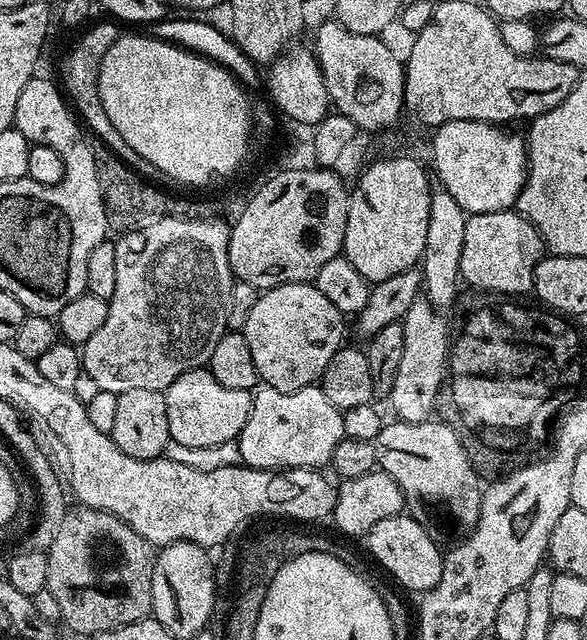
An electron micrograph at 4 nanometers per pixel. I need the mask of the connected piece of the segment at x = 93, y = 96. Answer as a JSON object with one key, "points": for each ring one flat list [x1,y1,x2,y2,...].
{"points":[[103,20,107,21,97,22,64,55,62,88,65,90,74,112,81,118,82,124,92,134,95,132,94,136,99,141,103,142,108,149,123,160,139,177,152,183,162,182,164,180,163,172,157,167,153,167,153,163,149,163,149,159,141,159,141,155,137,155,137,151,133,151,133,147,129,147,129,143,125,143,125,139,117,132,117,127,113,127,113,123,109,123,109,115,105,115,105,107,101,107,101,99,99,98,99,68,105,59,105,51,109,51,109,47,113,47,113,43,121,36,120,26,114,20]]}

